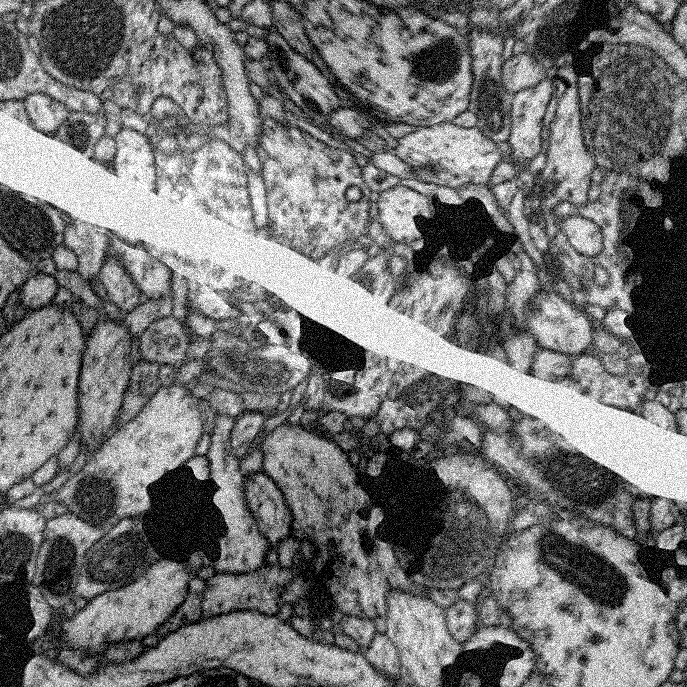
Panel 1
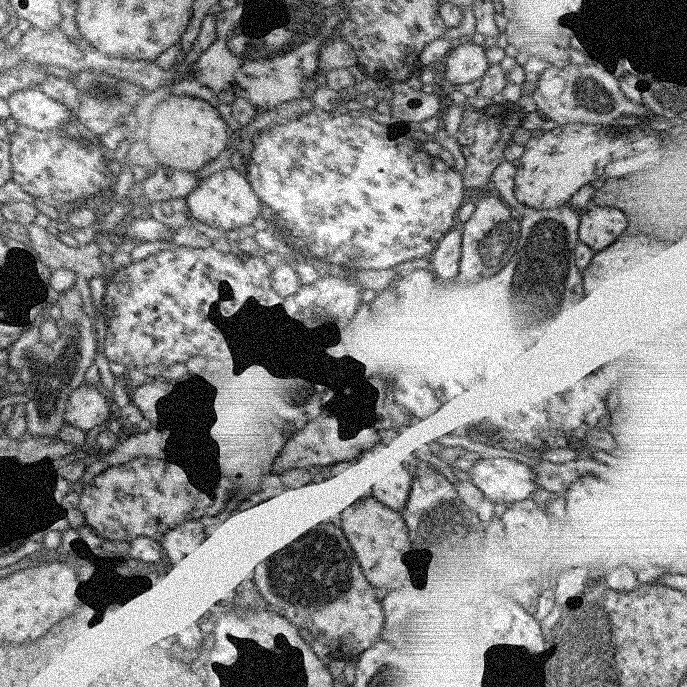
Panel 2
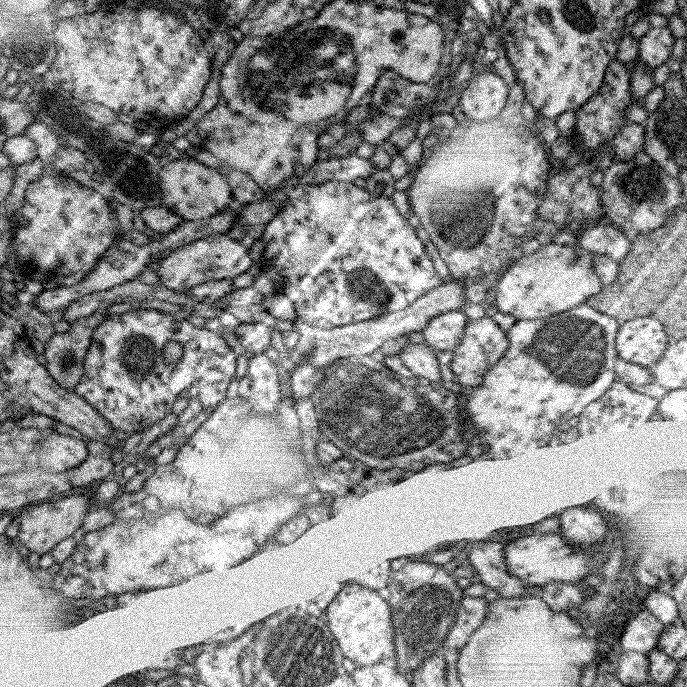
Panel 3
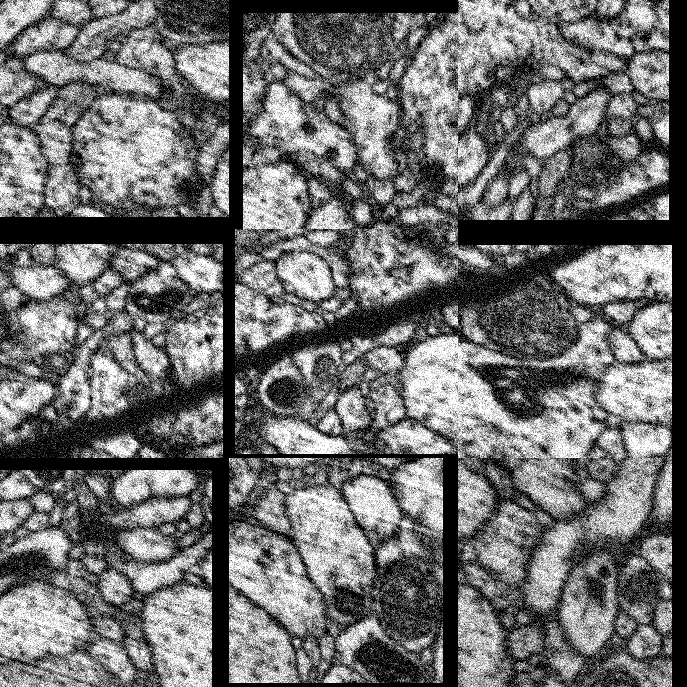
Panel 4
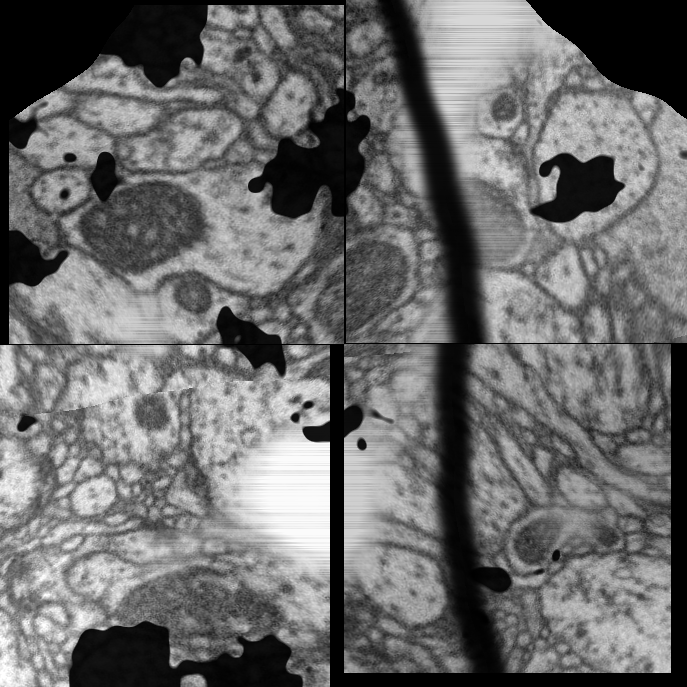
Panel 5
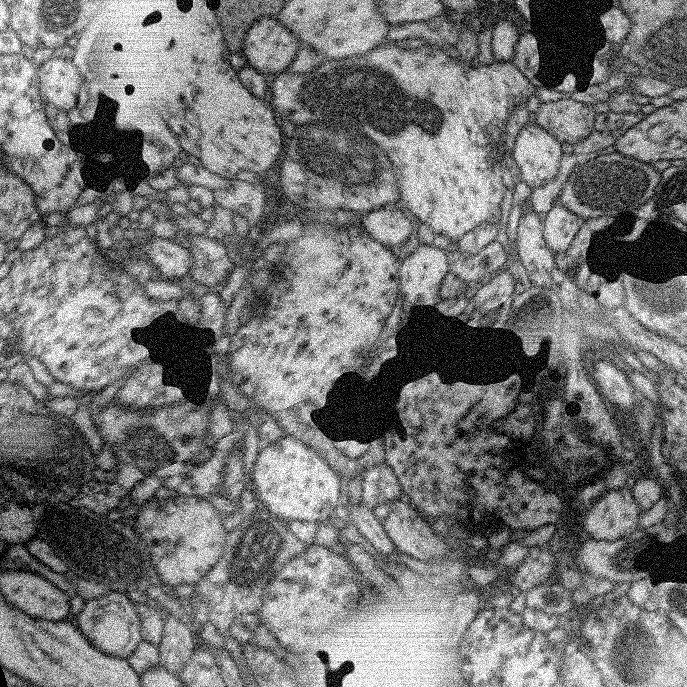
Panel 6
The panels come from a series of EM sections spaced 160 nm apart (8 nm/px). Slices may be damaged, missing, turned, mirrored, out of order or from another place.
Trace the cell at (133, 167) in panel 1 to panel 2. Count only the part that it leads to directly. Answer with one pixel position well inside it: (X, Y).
(87, 409)

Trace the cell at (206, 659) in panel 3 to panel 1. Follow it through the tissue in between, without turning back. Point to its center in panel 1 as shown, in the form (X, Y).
(86, 241)

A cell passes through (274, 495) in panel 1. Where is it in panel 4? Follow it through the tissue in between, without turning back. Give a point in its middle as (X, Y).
(411, 443)

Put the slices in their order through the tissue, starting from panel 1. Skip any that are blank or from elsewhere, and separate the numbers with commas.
1, 4, 6, 2, 5, 3

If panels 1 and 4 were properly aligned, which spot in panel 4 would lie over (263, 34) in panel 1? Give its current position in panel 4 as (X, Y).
(101, 301)

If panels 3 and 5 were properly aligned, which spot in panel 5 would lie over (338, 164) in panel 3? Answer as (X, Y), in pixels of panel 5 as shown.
(218, 522)

